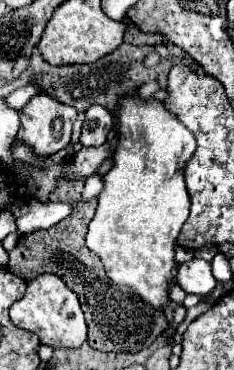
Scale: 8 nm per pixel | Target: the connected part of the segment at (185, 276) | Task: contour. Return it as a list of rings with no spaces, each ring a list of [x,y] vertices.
[[[193,258],[193,260],[179,266],[177,284],[187,294],[207,296],[207,294],[211,294],[211,290],[215,288],[217,282],[215,282],[215,278],[211,274],[211,264],[201,260],[201,258]]]

